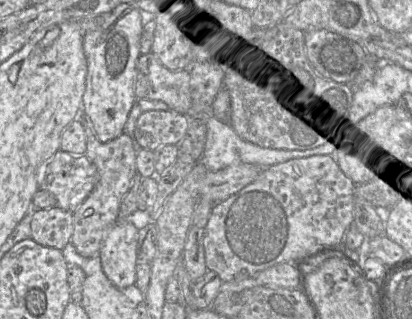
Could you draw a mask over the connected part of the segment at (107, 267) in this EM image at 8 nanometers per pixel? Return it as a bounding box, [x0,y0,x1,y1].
[100,219,138,289]

